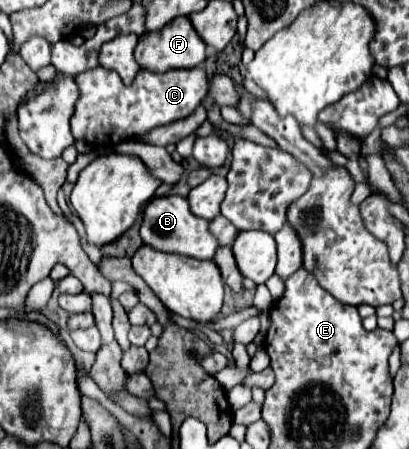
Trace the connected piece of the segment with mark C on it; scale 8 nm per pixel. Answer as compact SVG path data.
M101 65L77 75L81 97L71 117L71 133L75 139L83 139L89 147L111 147L121 141L143 135L155 127L179 121L195 111L207 95L207 75L203 69L169 69L165 73L153 73L141 69L131 85L123 85L121 77L103 69Z

